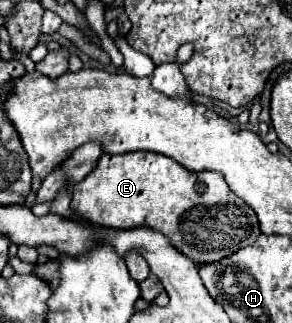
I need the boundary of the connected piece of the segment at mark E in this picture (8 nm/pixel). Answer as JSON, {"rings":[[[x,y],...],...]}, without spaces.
{"rings":[[[127,152],[127,154],[103,154],[95,168],[77,184],[71,186],[71,210],[83,216],[87,222],[105,228],[135,228],[149,226],[163,232],[169,242],[197,266],[217,262],[233,252],[249,246],[261,234],[255,212],[235,196],[217,172],[189,172],[181,164],[163,154],[153,152]]]}

